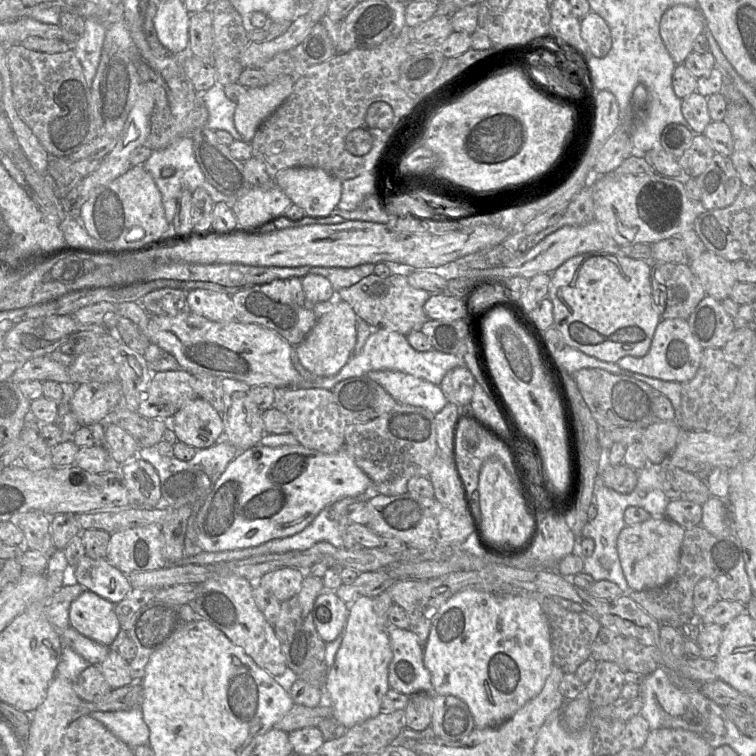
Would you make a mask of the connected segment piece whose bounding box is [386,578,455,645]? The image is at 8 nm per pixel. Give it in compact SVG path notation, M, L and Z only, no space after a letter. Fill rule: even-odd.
M441 578L400 581L386 592L409 615L409 630L417 635L421 645L426 643L434 615L455 594Z

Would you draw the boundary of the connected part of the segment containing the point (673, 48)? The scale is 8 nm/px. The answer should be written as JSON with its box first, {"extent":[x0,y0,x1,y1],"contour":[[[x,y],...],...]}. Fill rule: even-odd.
{"extent":[659,5,705,65],"contour":[[[686,5],[668,8],[659,25],[662,42],[676,65],[682,64],[692,53],[694,40],[705,30],[700,10]]]}

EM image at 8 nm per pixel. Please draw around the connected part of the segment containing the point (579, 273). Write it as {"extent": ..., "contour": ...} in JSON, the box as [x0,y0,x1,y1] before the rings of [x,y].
{"extent":[547,251,662,363],"contour":[[[592,251],[583,254],[576,255],[562,265],[560,265],[554,272],[550,274],[551,280],[548,288],[547,298],[553,305],[553,327],[561,335],[565,346],[569,346],[573,349],[579,350],[582,353],[596,358],[603,362],[617,363],[618,360],[625,356],[643,357],[645,356],[651,346],[652,339],[657,325],[662,320],[660,314],[656,311],[652,301],[652,287],[650,280],[651,264],[641,260],[633,259],[624,256],[621,253],[606,253],[604,251]]]}

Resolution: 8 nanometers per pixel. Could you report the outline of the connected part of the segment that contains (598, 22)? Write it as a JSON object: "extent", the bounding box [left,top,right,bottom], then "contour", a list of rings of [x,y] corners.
{"extent":[581,11,612,58],"contour":[[[591,11],[581,19],[581,36],[595,57],[603,58],[609,53],[612,46],[611,32],[597,13]]]}

